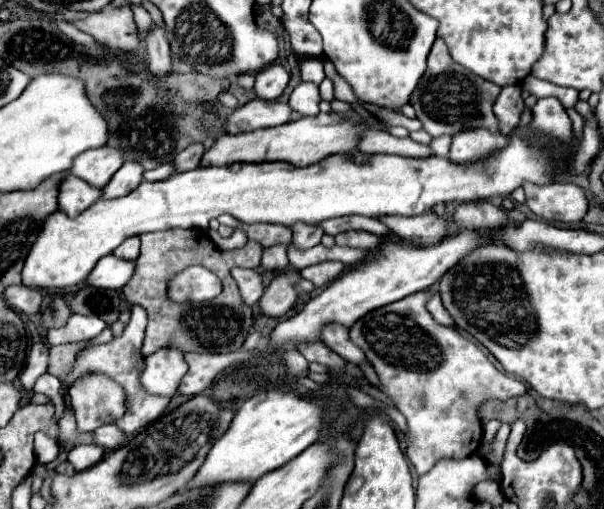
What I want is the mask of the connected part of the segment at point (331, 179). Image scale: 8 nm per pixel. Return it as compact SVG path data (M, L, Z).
M513 134L509 144L489 158L487 162L471 164L471 166L455 166L445 158L399 158L399 156L385 156L375 154L367 164L359 166L349 162L343 154L333 154L325 158L321 164L311 166L293 166L289 162L263 162L263 164L231 164L231 166L209 166L209 168L195 168L191 172L177 172L167 180L161 182L141 182L139 188L129 192L123 198L115 200L101 200L95 202L91 208L81 212L75 218L69 218L61 210L47 218L31 254L27 256L25 268L21 272L23 284L31 288L69 288L79 286L87 274L95 268L99 258L111 254L125 238L139 236L145 232L157 230L171 230L171 228L205 228L211 218L221 214L231 214L245 224L255 222L271 222L293 226L297 220L307 224L319 224L327 218L347 216L347 214L363 214L363 216L383 216L383 214L399 214L399 216L417 216L431 210L439 202L465 202L477 198L495 198L495 196L509 196L515 188L519 188L525 180L535 184L549 184L553 182L553 170L561 172L561 166L553 166L553 160L547 152L539 148L531 148L523 136Z

